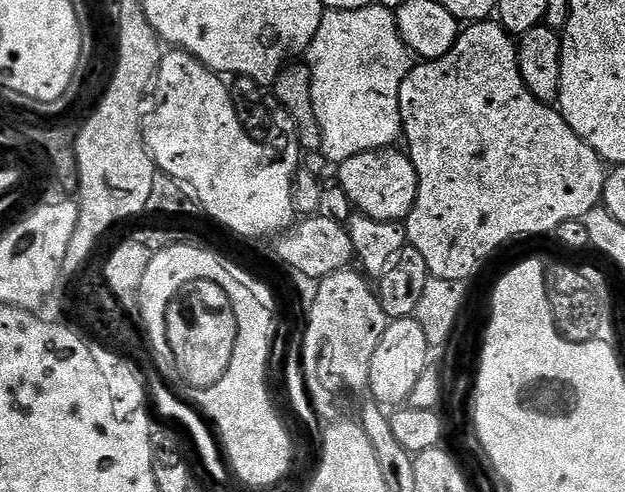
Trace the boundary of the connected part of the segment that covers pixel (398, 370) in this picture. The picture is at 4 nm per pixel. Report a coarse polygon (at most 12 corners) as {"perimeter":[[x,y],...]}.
{"perimeter":[[392,319],[371,356],[368,393],[406,405],[431,364],[417,319]]}

